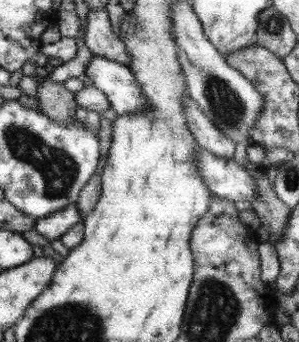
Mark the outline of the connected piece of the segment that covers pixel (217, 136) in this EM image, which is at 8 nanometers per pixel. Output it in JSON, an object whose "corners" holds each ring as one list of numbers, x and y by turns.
{"corners":[[188,93,184,94,184,113,190,124,190,131,194,134,196,143,201,149,231,161,234,159,236,144,229,141,221,131,203,114,203,111,190,99]]}

